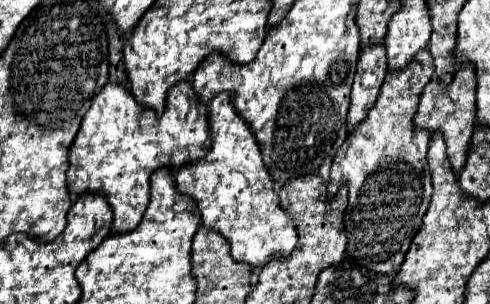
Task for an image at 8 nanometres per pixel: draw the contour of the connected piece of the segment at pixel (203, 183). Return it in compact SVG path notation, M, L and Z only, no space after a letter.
M220 92L212 98L210 102L210 124L212 124L212 138L214 144L208 150L208 154L194 164L188 164L176 172L176 182L178 190L192 196L198 202L198 208L202 212L202 224L208 228L214 228L220 232L232 248L232 256L238 262L244 262L248 266L264 266L270 262L276 254L288 256L294 244L298 242L298 230L294 224L294 218L286 214L280 208L280 198L274 192L274 182L262 162L262 152L260 144L254 138L252 128L246 124L246 120L238 114L238 110L232 104L234 94L230 92Z

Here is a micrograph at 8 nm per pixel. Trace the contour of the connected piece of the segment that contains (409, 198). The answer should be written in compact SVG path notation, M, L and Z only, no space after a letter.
M428 48L420 50L412 62L400 70L398 74L386 74L386 80L382 84L380 96L376 104L368 110L368 116L348 134L344 146L334 156L332 162L332 172L330 172L330 182L328 182L328 192L334 196L334 190L340 190L340 186L348 184L350 188L350 198L348 198L348 208L344 216L346 224L346 234L348 234L348 254L356 256L354 260L374 272L396 272L400 264L404 262L404 256L408 252L408 246L412 238L416 236L416 230L420 230L422 216L430 204L432 196L432 176L426 168L426 154L428 154L428 142L430 134L428 130L420 130L414 126L414 114L418 110L420 94L428 80L434 74L432 66L432 56Z

